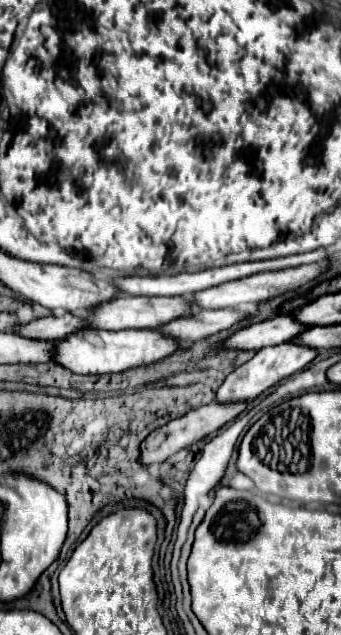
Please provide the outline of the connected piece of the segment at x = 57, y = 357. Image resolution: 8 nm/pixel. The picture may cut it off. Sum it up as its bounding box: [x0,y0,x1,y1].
[52,328,180,374]

